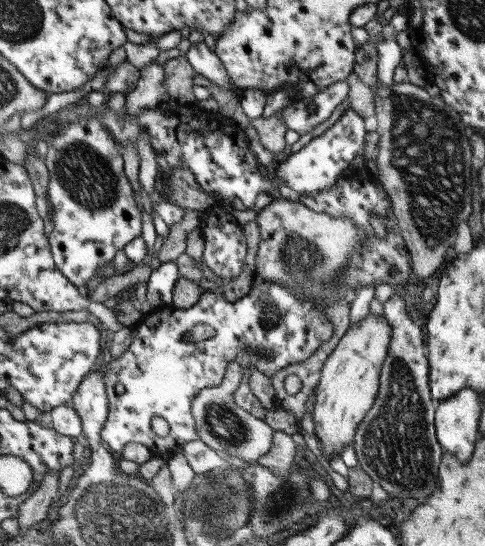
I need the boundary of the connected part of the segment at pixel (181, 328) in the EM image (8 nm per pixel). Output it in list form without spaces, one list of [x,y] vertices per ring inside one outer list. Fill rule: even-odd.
[[[260,280],[233,303],[227,302],[219,293],[201,292],[195,305],[187,309],[171,304],[152,308],[132,329],[131,343],[127,349],[119,357],[111,359],[109,367],[105,367],[102,373],[108,410],[100,439],[117,454],[123,451],[126,443],[139,443],[149,449],[151,457],[159,456],[165,462],[187,441],[197,440],[190,412],[191,400],[200,389],[219,385],[229,362],[236,362],[241,368],[246,366],[248,372],[260,371],[271,378],[278,369],[307,359],[333,335],[333,324],[328,320],[321,302],[304,301],[301,294],[292,292],[287,286]],[[153,417],[161,417],[167,422],[169,433],[165,437],[157,437],[151,430]]]

